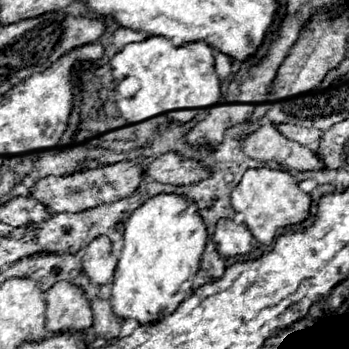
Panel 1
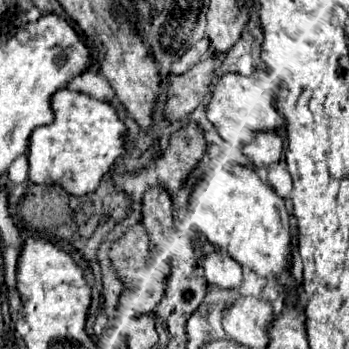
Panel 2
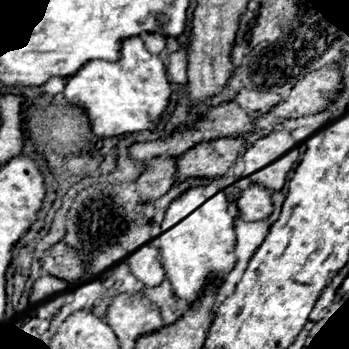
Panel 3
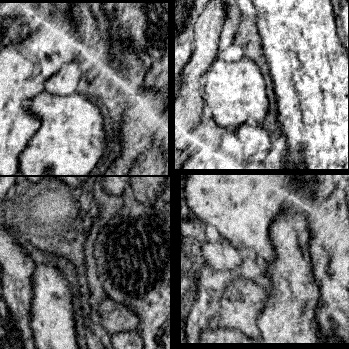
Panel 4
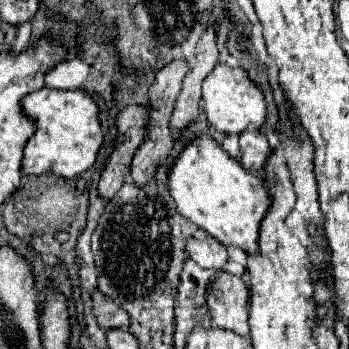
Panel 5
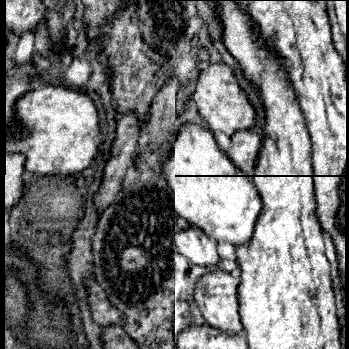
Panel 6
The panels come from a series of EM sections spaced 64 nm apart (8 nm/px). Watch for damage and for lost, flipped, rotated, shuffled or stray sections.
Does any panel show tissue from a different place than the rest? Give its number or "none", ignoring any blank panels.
none

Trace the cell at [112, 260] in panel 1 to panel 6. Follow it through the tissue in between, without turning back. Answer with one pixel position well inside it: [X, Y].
[194, 244]

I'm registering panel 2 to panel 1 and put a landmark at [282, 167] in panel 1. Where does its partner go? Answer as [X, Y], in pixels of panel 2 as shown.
[222, 80]

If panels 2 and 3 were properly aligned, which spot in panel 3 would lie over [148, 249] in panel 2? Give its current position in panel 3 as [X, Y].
[115, 223]

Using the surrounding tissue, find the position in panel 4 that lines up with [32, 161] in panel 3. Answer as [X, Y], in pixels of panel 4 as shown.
[44, 252]

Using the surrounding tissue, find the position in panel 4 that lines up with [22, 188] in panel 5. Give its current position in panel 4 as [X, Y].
[20, 192]

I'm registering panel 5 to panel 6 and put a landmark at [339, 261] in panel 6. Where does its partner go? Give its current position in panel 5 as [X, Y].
[343, 259]

